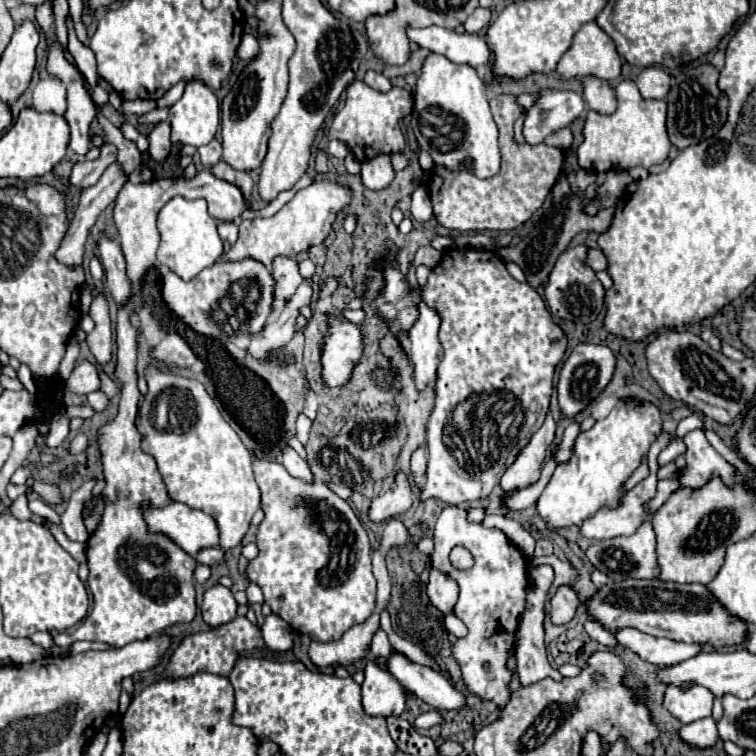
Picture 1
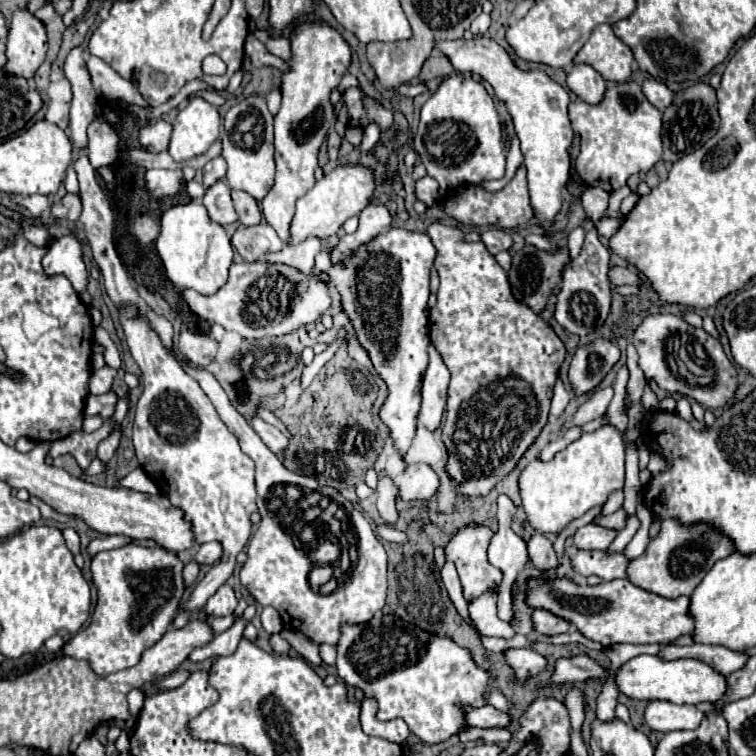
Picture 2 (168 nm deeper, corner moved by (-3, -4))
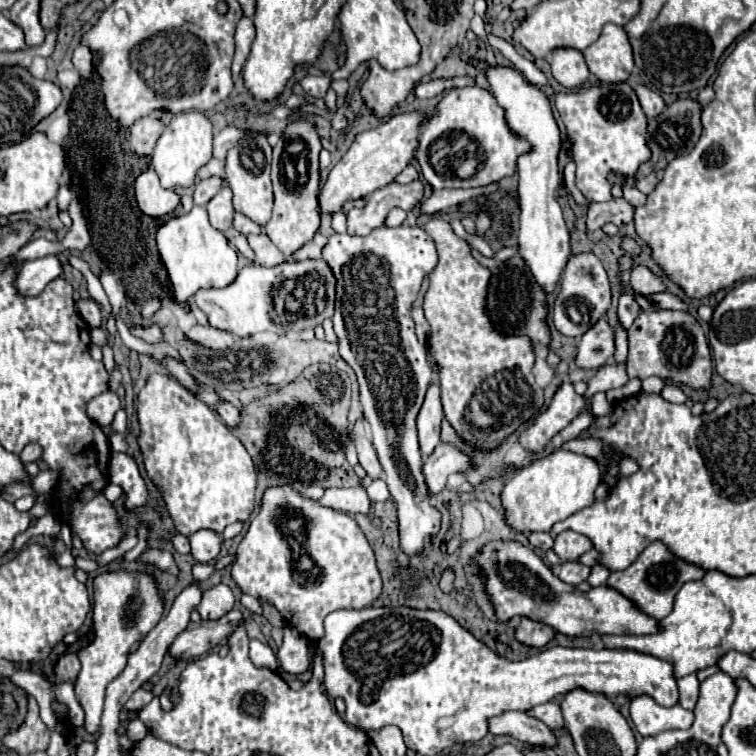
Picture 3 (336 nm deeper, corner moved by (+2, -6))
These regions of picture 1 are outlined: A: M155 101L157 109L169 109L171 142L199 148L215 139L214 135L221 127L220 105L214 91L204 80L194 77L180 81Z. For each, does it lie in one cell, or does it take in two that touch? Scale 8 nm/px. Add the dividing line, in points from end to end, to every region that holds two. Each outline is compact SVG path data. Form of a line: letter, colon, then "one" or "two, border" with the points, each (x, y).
A: two, border (188, 80), (184, 85), (181, 96), (168, 108)

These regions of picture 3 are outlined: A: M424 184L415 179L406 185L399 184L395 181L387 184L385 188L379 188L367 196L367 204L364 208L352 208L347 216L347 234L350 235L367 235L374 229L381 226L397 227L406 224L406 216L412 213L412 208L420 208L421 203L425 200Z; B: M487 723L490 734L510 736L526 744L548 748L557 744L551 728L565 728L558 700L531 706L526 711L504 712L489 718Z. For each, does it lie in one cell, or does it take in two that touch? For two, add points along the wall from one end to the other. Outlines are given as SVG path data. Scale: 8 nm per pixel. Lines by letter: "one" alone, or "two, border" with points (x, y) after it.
A: two, border (409, 212), (400, 206), (394, 207), (385, 217), (385, 225)
B: two, border (525, 713), (543, 721), (550, 728)

